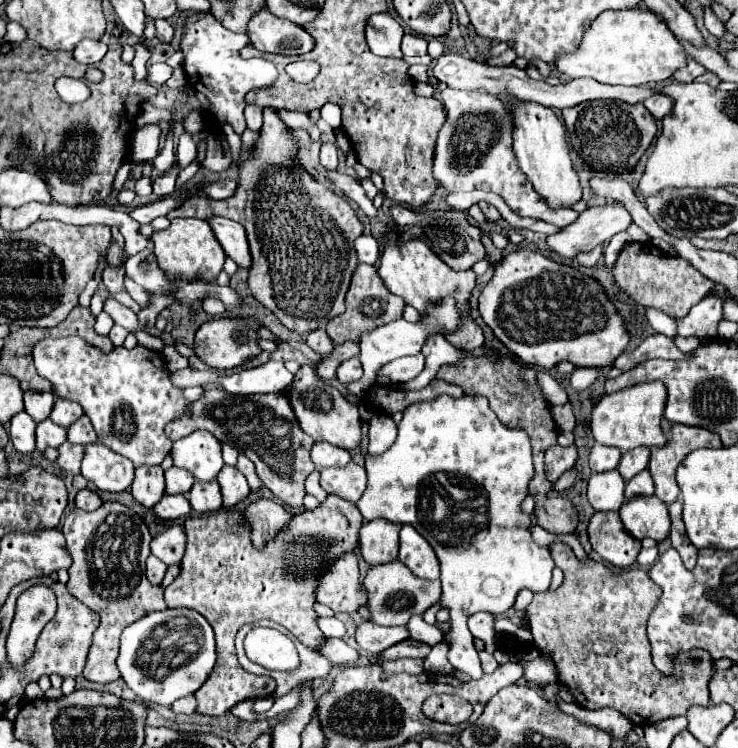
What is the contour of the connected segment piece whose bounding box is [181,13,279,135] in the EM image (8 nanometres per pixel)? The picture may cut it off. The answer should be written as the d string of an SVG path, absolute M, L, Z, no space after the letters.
M201 13L195 17L189 17L183 41L181 41L181 51L185 53L185 73L187 81L193 85L195 91L203 93L215 113L213 117L217 123L231 123L233 129L241 135L245 131L245 95L253 89L269 89L277 81L277 67L271 61L265 61L261 57L253 59L243 59L239 57L239 51L245 47L245 35L227 31L211 13Z

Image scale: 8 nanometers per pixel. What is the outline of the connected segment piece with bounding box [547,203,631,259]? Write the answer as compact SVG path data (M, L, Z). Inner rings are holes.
M621 203L587 207L579 217L559 233L547 237L547 247L561 257L573 259L581 251L591 251L599 243L609 241L615 233L631 225L631 215Z

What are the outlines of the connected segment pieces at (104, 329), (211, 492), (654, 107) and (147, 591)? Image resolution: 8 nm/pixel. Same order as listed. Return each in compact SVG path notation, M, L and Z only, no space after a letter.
M101 311L101 313L97 315L95 331L97 331L97 333L101 333L101 335L107 335L107 333L111 331L111 327L113 327L113 319L111 319L105 311Z
M195 483L189 491L189 503L195 513L215 513L221 509L219 483Z
M655 95L655 97L649 97L647 101L643 101L643 105L649 109L649 113L651 113L655 119L663 119L663 117L671 111L673 101L671 101L669 97Z
M105 501L97 511L91 513L73 509L65 517L63 535L73 557L67 589L101 617L101 625L93 635L83 677L91 683L117 681L121 677L117 669L121 631L149 611L167 609L163 601L163 587L151 585L143 571L143 551L149 551L151 533L133 509L115 501Z

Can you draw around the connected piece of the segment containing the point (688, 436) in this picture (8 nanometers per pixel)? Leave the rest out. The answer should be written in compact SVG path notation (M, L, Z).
M671 425L667 443L659 449L657 447L651 449L649 471L655 481L655 495L663 503L669 505L679 497L675 469L691 451L695 451L699 447L719 449L721 439L719 439L719 435L715 435L707 429L687 427L687 425Z

